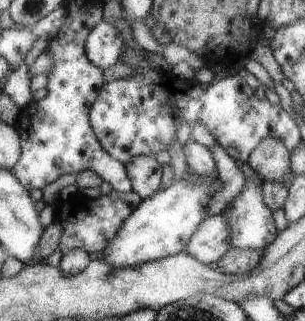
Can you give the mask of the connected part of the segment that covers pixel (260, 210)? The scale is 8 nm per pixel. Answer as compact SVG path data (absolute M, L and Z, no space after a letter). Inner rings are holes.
M258 175L256 176L257 178L245 178L244 185L238 195L235 195L234 199L226 204L221 212L227 221L228 243L232 248L262 250L277 237L278 232L272 221L272 212L263 202L262 179Z

